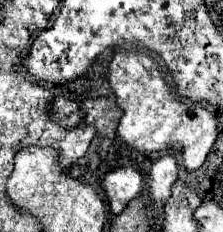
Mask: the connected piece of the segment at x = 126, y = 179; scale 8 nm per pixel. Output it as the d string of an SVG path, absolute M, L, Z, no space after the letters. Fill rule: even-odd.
M135 168L111 170L101 178L101 188L107 196L111 214L121 214L129 200L133 200L143 186L143 176Z

